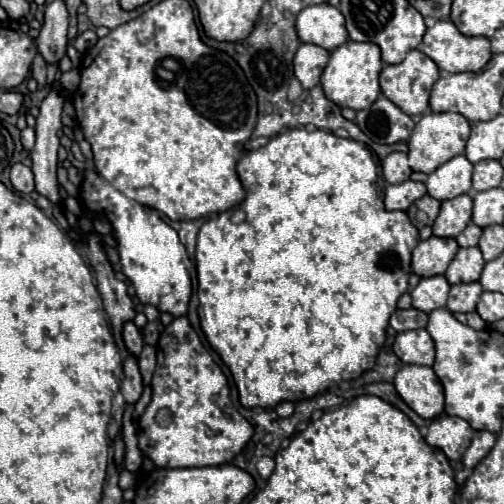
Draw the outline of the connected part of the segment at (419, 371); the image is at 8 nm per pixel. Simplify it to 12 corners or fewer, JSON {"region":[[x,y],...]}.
{"region":[[404,365],[394,387],[424,419],[444,411],[432,367]]}

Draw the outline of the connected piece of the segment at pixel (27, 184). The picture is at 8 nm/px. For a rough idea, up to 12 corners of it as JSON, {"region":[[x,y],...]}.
{"region":[[14,164],[10,181],[20,193],[34,189],[34,175],[30,167]]}

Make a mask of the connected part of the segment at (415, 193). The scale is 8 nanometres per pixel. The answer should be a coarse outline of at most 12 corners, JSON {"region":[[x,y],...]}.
{"region":[[404,181],[388,185],[388,211],[406,211],[426,195],[424,183]]}

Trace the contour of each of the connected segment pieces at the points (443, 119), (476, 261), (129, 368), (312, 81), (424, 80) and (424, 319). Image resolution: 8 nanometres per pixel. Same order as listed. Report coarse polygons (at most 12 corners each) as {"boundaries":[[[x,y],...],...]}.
{"boundaries":[[[424,115],[408,139],[412,171],[432,173],[462,155],[470,123]],[[478,247],[458,249],[444,277],[450,285],[478,281],[484,259]],[[136,357],[124,361],[120,391],[128,405],[142,395]],[[302,43],[294,55],[294,75],[304,89],[320,83],[330,53]],[[414,49],[380,73],[382,93],[406,115],[428,109],[436,63]],[[398,309],[390,317],[394,331],[422,329],[428,315],[418,309]]]}

